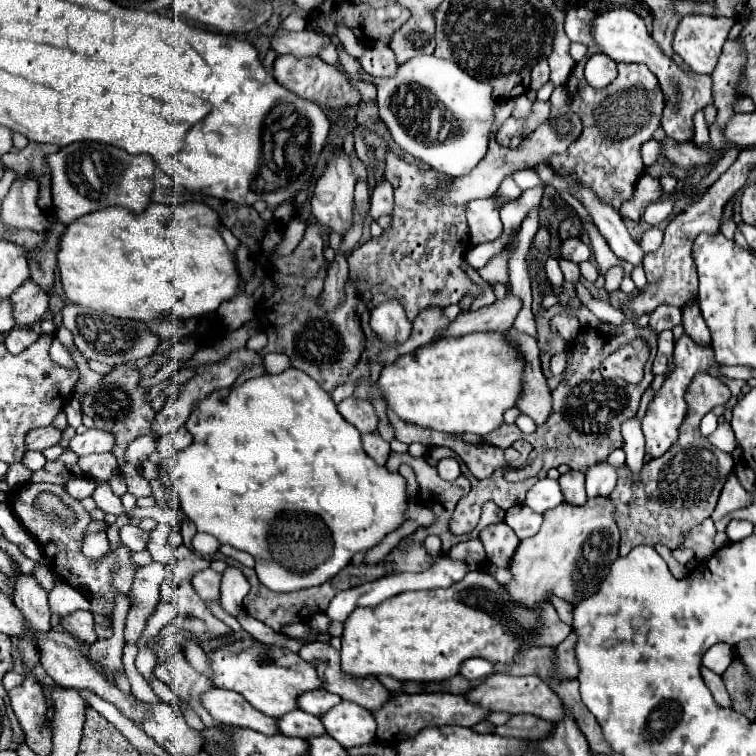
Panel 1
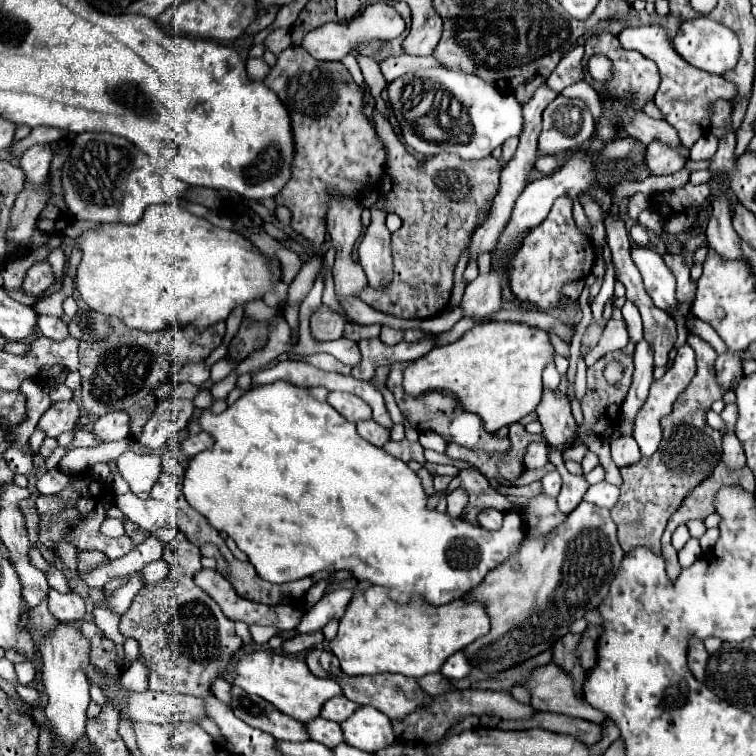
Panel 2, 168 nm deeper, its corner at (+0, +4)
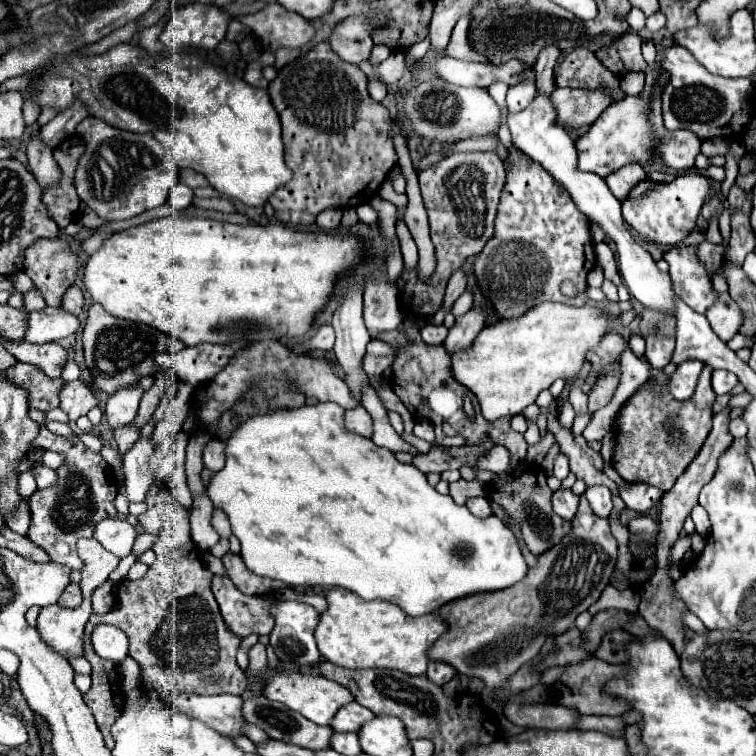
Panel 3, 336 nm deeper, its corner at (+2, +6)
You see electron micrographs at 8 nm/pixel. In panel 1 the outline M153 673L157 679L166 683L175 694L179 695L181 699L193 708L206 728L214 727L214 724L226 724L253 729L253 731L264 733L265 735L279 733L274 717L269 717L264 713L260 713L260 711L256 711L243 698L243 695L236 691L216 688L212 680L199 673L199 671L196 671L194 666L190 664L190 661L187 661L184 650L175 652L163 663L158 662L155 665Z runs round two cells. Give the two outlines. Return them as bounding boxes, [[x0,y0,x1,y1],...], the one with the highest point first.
[[153,650,218,728],[200,686,279,735]]

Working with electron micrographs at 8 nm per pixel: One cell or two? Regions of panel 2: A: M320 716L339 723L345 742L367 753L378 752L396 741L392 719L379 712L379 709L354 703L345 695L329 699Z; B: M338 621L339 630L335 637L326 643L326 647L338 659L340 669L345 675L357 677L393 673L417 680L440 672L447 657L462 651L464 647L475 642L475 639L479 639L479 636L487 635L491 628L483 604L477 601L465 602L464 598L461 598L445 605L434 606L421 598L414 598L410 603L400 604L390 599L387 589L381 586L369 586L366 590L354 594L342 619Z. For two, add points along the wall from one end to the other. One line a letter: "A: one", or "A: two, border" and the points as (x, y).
A: two, border (362, 706), (349, 718), (345, 719), (342, 724)
B: one

